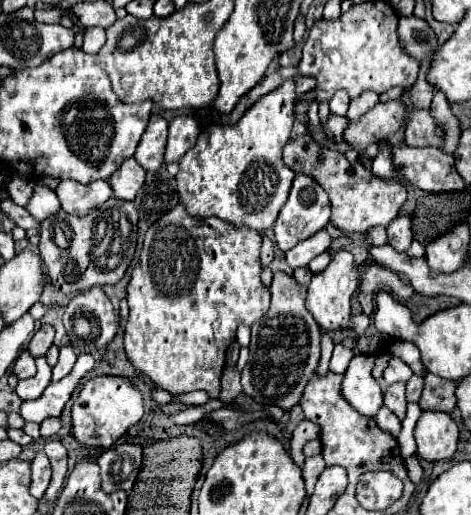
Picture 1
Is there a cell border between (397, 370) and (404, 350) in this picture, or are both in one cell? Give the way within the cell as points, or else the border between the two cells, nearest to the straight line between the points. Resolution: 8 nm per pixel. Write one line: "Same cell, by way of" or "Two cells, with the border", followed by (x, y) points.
Two cells, with the border (391, 356), (401, 358), (401, 360), (403, 360), (405, 364), (408, 364), (411, 367), (411, 370), (414, 372), (414, 374)

